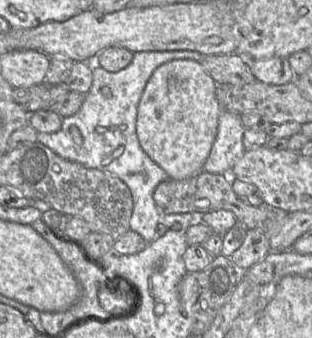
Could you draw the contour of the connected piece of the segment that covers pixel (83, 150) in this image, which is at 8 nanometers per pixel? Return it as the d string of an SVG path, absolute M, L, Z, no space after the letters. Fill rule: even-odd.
M143 51L133 54L131 63L118 72L108 72L97 62L91 62L93 82L85 95L80 110L73 116L62 119L62 126L56 133L38 132L38 142L44 144L60 157L77 162L86 168L98 169L119 177L130 189L133 198L133 212L130 229L139 233L148 243L153 241L160 211L153 199L156 187L168 180L168 174L142 149L136 132L138 105L151 75L159 66L175 59L190 59L197 62L202 58L197 51ZM109 87L111 96L105 97L101 89ZM76 126L81 135L73 138L70 128Z

